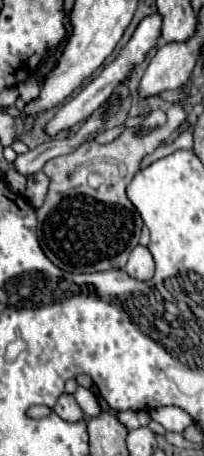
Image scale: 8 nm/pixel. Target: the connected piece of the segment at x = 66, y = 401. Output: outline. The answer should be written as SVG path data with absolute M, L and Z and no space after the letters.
M62 394L60 396L60 400L58 400L58 404L54 406L54 410L56 410L56 414L60 416L60 418L64 418L66 422L78 422L78 420L82 420L84 418L84 412L80 410L80 406L76 404L76 400L74 400L74 396L70 394Z

